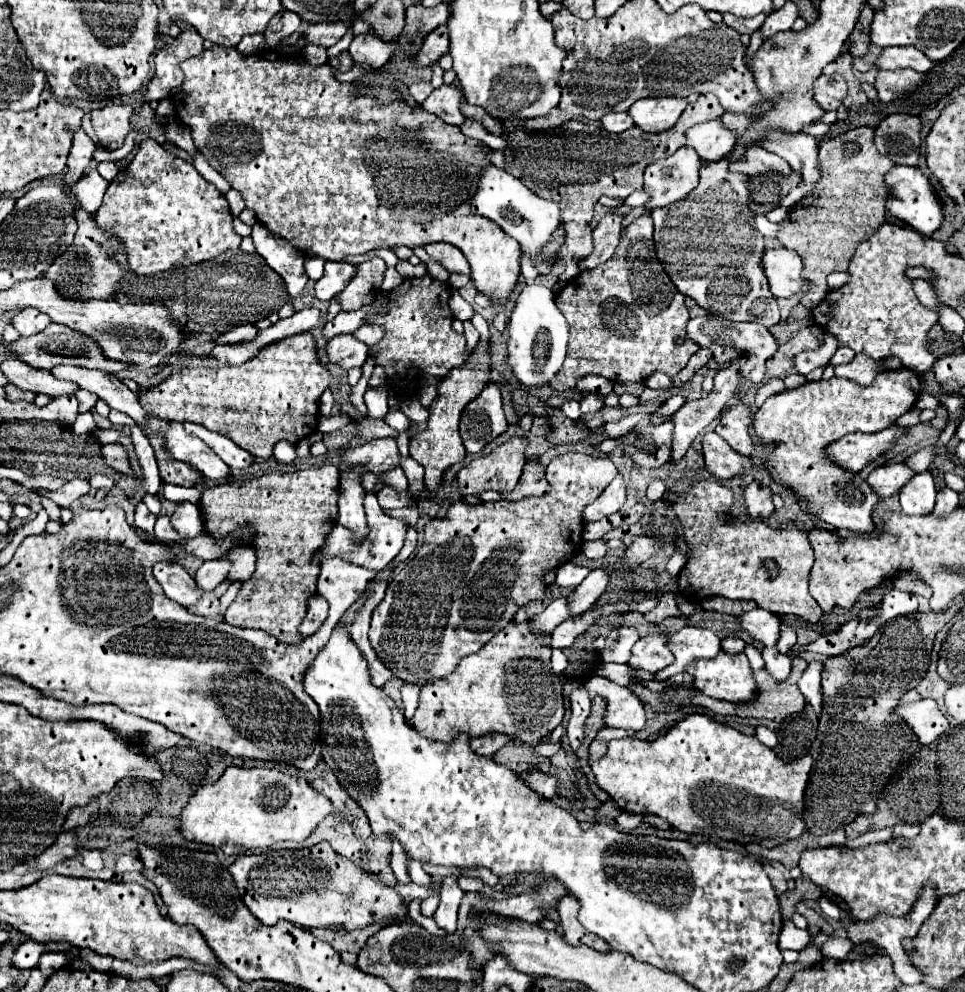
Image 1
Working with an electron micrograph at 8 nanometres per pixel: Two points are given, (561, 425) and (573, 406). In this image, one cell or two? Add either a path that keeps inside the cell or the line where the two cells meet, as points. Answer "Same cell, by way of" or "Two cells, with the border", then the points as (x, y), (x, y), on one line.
Two cells, with the border (557, 409), (560, 410), (564, 415), (566, 415), (568, 419), (576, 421)

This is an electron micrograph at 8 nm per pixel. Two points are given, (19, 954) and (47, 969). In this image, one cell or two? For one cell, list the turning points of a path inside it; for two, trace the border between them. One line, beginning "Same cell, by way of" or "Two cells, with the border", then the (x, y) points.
Two cells, with the border (37, 968), (37, 966), (39, 965), (40, 957), (44, 953), (54, 952), (64, 954)

